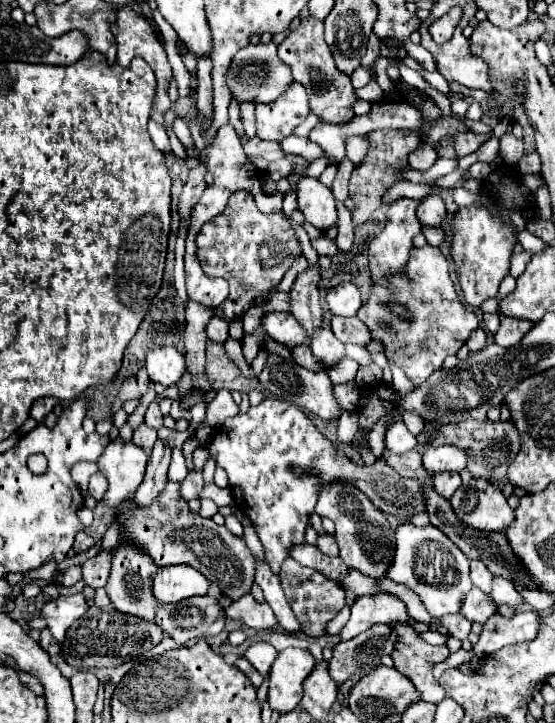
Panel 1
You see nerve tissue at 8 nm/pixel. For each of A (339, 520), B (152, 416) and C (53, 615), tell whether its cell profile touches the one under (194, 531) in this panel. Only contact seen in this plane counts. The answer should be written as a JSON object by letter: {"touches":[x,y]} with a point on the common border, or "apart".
{"A":"apart","B":"apart","C":"apart"}

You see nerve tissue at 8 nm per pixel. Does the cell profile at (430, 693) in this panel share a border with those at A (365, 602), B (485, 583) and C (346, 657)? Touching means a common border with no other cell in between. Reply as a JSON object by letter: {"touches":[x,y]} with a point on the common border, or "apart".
{"A":{"touches":[398,622]},"B":"apart","C":{"touches":[396,636]}}

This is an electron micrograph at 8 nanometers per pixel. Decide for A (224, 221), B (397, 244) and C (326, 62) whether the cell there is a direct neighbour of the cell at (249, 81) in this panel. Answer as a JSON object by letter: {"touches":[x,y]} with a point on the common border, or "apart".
{"A":"apart","B":"apart","C":{"touches":[284,63]}}

